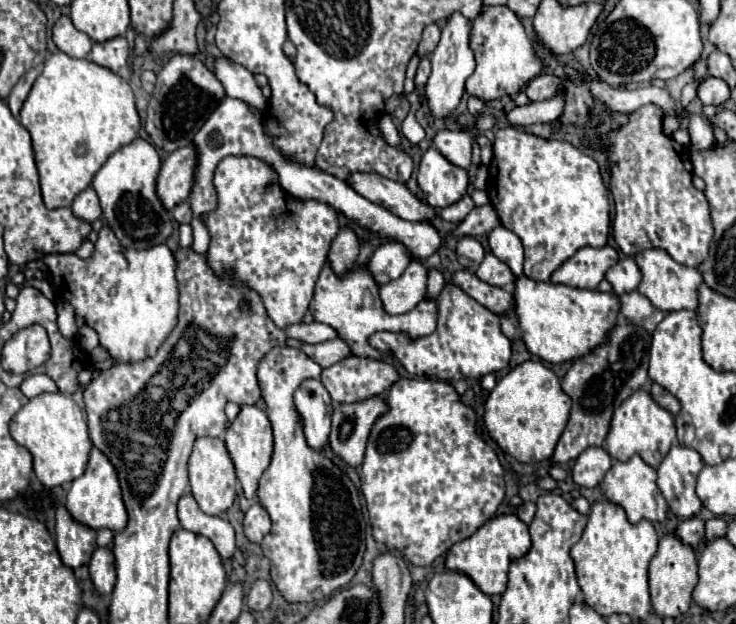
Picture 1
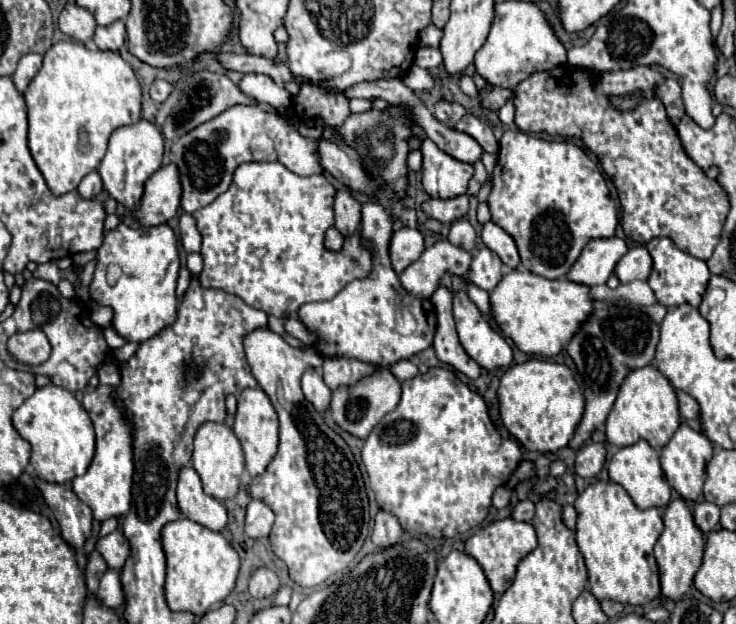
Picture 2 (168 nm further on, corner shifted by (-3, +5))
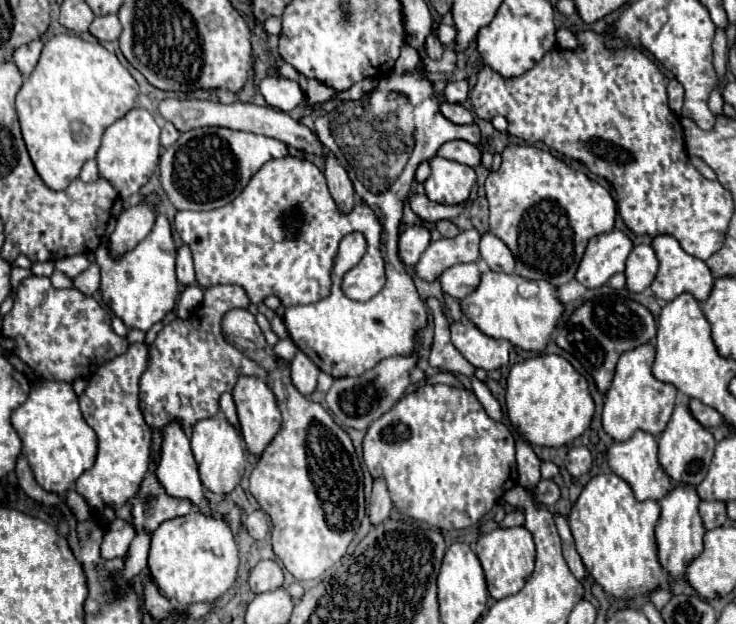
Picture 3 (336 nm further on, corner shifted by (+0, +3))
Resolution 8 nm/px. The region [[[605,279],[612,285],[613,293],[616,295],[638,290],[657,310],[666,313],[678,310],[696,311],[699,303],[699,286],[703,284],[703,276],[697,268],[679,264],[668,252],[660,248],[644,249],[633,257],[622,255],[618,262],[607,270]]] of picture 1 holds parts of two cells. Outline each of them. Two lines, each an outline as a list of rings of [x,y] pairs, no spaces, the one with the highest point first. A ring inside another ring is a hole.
[[[660,248],[644,249],[633,258],[642,273],[642,281],[637,290],[646,296],[657,310],[666,313],[678,310],[696,311],[699,303],[699,286],[703,284],[703,276],[697,268],[679,264],[668,252]]]
[[[622,255],[618,262],[607,270],[605,279],[612,285],[613,293],[621,295],[637,290],[642,281],[642,273],[632,256]]]

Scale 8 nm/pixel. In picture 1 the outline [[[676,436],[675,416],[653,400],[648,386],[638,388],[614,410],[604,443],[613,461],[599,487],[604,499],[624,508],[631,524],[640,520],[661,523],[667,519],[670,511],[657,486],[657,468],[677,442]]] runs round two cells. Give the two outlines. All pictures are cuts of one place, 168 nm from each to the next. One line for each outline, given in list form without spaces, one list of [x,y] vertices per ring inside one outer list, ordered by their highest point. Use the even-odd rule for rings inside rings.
[[[645,386],[638,388],[614,410],[604,447],[611,459],[624,462],[632,456],[640,455],[646,464],[657,469],[664,456],[677,442],[676,436],[675,416],[657,404],[648,386]]]
[[[640,455],[632,456],[624,462],[613,459],[612,466],[599,487],[604,499],[624,508],[626,517],[631,524],[636,524],[640,520],[661,523],[667,519],[666,517],[670,513],[666,499],[657,486],[657,469],[646,464]]]

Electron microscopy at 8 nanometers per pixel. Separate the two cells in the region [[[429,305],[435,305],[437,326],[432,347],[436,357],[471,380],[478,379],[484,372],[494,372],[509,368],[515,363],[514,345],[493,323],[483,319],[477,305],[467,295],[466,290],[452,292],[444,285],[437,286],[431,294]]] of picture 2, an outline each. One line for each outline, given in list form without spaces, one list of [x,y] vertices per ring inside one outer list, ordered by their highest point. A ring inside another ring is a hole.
[[[437,286],[437,290],[431,294],[428,301],[429,305],[435,305],[435,313],[437,318],[437,326],[432,347],[435,350],[436,357],[456,371],[471,380],[478,379],[484,371],[479,367],[479,364],[471,359],[459,343],[458,334],[456,331],[455,320],[452,315],[452,297],[454,292],[444,287]]]
[[[457,290],[452,297],[452,315],[455,320],[459,343],[465,353],[474,359],[485,373],[509,368],[515,363],[514,345],[493,323],[483,319],[477,305],[467,295],[466,290]]]

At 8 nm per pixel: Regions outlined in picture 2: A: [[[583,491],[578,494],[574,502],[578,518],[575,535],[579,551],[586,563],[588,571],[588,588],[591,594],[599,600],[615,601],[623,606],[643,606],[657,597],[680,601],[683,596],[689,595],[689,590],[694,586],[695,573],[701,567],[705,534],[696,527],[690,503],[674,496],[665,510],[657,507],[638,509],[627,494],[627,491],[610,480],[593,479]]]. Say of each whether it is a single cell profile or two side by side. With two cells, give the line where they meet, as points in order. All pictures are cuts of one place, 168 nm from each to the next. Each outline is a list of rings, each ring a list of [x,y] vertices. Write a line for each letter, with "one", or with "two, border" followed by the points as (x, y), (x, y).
A: two, border (661, 511), (663, 527), (653, 547), (653, 556), (658, 570), (660, 595)

